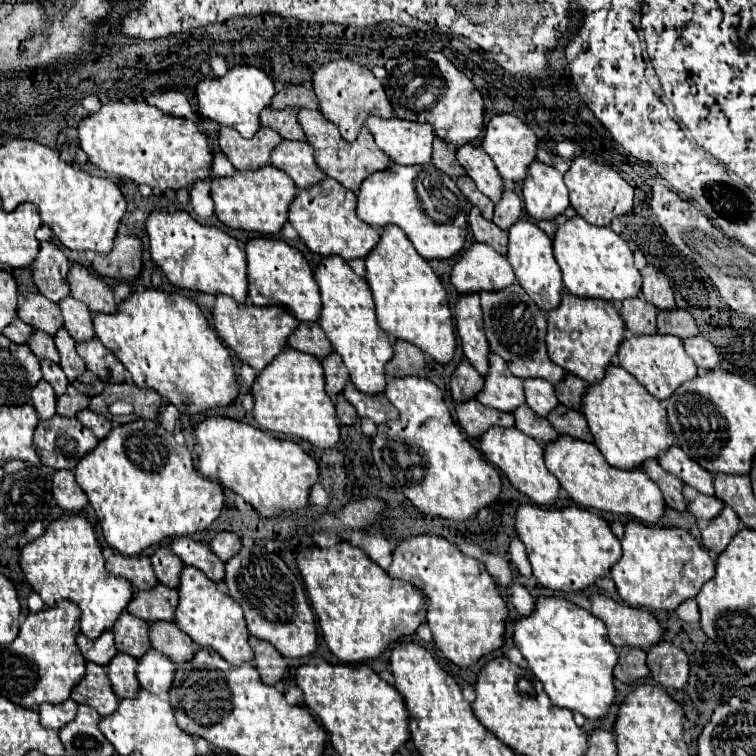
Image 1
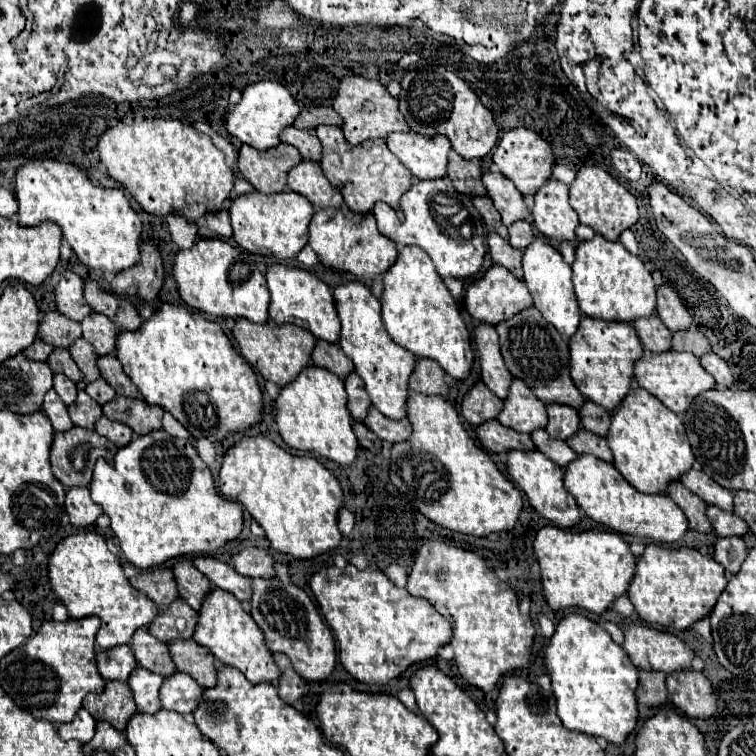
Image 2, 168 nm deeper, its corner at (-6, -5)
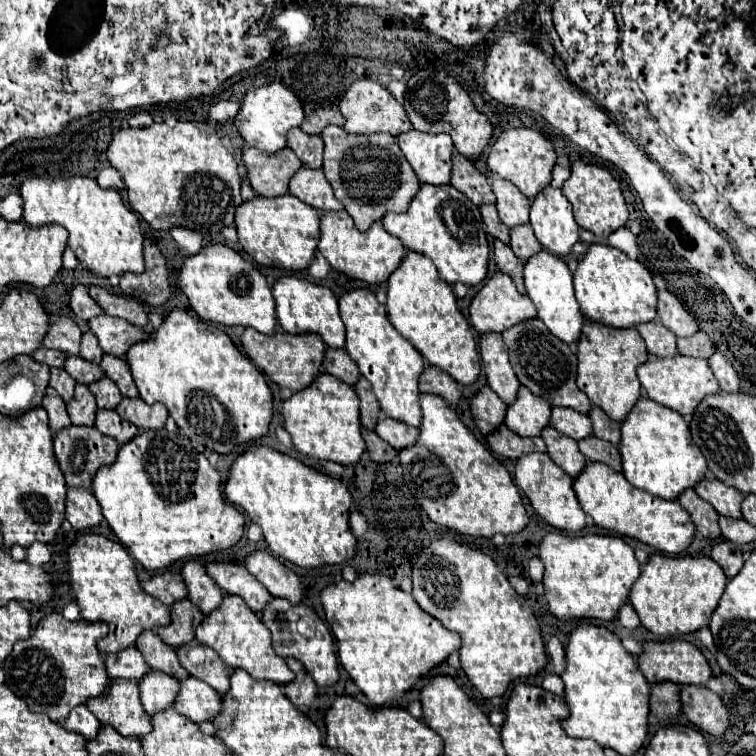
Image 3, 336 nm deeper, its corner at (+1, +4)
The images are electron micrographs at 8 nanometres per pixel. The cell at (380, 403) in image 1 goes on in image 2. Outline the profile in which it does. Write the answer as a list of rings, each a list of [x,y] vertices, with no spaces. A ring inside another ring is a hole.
[[[370,409],[366,421],[364,421],[382,441],[388,441],[390,445],[394,443],[400,443],[400,441],[406,441],[412,433],[412,427],[410,427],[410,421],[408,419],[402,419],[402,421],[390,421],[386,415],[378,413],[378,409]]]

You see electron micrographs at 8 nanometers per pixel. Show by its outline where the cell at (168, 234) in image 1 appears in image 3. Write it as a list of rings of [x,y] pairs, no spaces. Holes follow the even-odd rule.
[[[209,242],[197,254],[187,256],[179,270],[179,288],[201,320],[225,326],[251,326],[263,334],[273,334],[277,328],[275,300],[267,280],[249,260],[227,244]]]

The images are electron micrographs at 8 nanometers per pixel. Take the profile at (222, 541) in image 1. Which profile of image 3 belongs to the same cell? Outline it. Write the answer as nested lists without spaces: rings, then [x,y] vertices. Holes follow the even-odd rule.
[[[255,550],[247,554],[243,564],[273,596],[285,596],[293,604],[303,598],[303,586],[299,576],[283,566],[267,550]]]

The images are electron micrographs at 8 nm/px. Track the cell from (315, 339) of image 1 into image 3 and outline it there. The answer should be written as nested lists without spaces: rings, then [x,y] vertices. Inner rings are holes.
[[[327,348],[325,350],[323,372],[347,382],[349,386],[353,386],[357,382],[357,378],[361,376],[357,364],[351,360],[351,356],[347,356],[347,352],[343,348]]]

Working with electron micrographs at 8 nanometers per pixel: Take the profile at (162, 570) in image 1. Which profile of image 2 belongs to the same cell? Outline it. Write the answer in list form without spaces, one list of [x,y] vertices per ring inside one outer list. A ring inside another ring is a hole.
[[[190,561],[176,563],[176,565],[174,565],[174,575],[176,575],[176,583],[178,583],[180,597],[182,597],[194,611],[200,611],[206,593],[212,591],[212,583],[210,583]]]

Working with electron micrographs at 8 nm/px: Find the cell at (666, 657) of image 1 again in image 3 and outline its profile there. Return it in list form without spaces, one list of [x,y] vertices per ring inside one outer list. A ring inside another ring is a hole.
[[[679,686],[681,694],[681,712],[697,728],[721,736],[729,724],[729,712],[721,698],[711,692],[707,686]]]

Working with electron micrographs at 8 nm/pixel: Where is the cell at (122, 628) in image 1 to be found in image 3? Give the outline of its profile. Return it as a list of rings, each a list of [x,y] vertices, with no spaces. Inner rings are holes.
[[[153,630],[143,632],[143,636],[139,636],[135,646],[139,648],[139,652],[143,654],[143,658],[147,660],[147,664],[153,670],[161,670],[161,672],[165,672],[169,676],[175,676],[177,680],[183,680],[183,678],[189,676],[185,672],[185,668],[179,664],[175,648],[165,644]]]

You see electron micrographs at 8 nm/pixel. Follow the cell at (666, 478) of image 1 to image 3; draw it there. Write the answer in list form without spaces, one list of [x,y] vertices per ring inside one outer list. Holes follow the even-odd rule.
[[[695,490],[683,492],[683,496],[679,498],[679,504],[691,514],[697,534],[701,534],[703,538],[711,538],[711,540],[721,538],[721,530],[719,530],[719,524],[717,524],[719,514],[715,512],[715,508],[711,504],[707,504],[705,500],[701,500],[695,494]]]

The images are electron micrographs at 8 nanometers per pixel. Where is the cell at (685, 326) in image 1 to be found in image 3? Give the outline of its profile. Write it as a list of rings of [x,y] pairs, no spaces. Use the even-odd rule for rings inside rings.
[[[695,332],[695,336],[689,338],[677,338],[677,350],[685,356],[697,356],[697,358],[709,358],[715,352],[715,344],[705,332]]]

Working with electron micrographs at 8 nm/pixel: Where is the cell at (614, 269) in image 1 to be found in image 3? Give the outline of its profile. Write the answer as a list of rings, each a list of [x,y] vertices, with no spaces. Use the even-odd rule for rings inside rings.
[[[591,244],[573,272],[573,286],[579,308],[587,320],[613,328],[629,328],[655,318],[657,288],[649,270],[613,246]]]

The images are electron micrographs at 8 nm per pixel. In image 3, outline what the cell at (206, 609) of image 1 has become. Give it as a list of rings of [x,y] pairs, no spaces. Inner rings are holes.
[[[231,594],[223,596],[221,606],[215,608],[211,614],[207,614],[203,618],[203,624],[199,624],[197,642],[211,646],[227,666],[243,668],[253,678],[271,680],[277,684],[285,684],[295,678],[293,672],[287,668],[285,660],[275,654],[271,646],[271,632],[267,630],[267,626],[259,620],[255,612],[251,612],[251,608],[247,608],[243,598],[239,596],[231,596]]]

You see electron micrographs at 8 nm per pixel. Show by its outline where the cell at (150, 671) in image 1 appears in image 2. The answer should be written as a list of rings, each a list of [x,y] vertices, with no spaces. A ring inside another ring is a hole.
[[[178,671],[174,677],[164,679],[160,701],[164,709],[176,711],[180,715],[192,715],[202,701],[202,693],[202,685],[198,685],[190,675]]]

